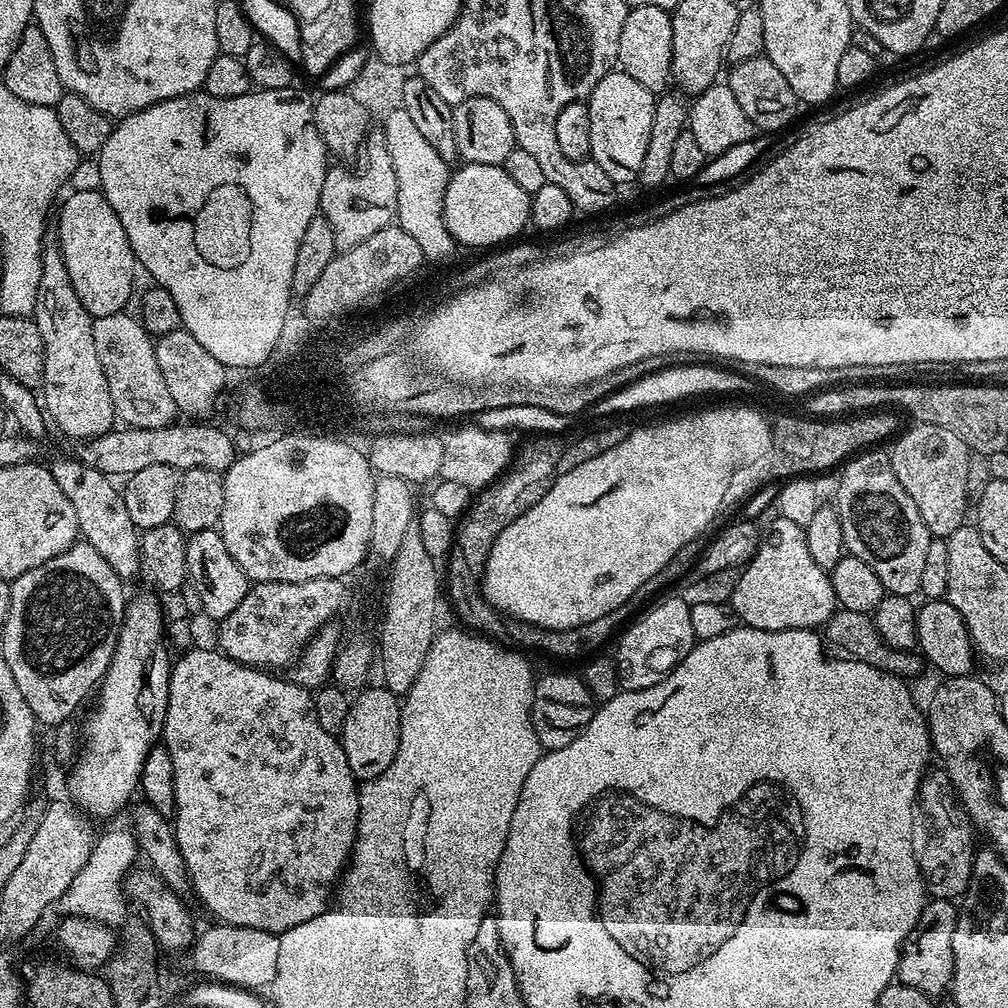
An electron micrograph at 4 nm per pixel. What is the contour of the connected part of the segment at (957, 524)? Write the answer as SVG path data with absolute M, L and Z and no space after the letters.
M917 423L916 428L909 432L901 431L895 437L896 445L890 448L890 459L892 461L892 473L902 482L902 490L910 494L910 502L918 506L918 514L922 514L922 522L926 522L929 532L933 537L946 538L954 534L954 530L965 527L964 511L969 511L970 503L966 494L966 470L969 448L958 434L950 429L938 425Z

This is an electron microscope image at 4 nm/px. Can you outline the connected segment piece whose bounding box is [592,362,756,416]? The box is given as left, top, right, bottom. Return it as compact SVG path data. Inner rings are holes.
M694 362L690 366L663 368L662 371L656 371L654 374L643 376L634 383L628 384L626 387L620 388L616 392L612 392L608 396L604 396L596 404L592 406L592 412L598 416L610 416L616 412L628 412L630 410L638 410L640 408L650 408L652 406L660 406L662 404L670 404L684 398L698 396L700 394L724 394L726 392L750 392L756 388L755 381L749 379L748 376L735 372L731 368L716 368L714 366L706 366L700 364L704 362Z

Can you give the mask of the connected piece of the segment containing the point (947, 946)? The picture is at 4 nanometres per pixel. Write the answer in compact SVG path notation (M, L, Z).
M929 899L925 903L922 914L914 926L914 930L900 949L899 983L914 986L914 990L922 990L927 996L939 998L952 986L954 974L954 926L958 908L951 900Z

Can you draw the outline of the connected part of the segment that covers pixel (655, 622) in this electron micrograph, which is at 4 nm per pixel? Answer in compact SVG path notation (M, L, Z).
M679 594L667 596L660 598L665 600L657 599L651 606L645 607L641 611L645 612L641 616L639 613L619 633L621 636L616 644L614 663L616 678L621 689L633 692L654 686L660 681L660 677L667 676L675 668L676 663L692 649L692 645L697 643L690 623L688 604L682 602Z

